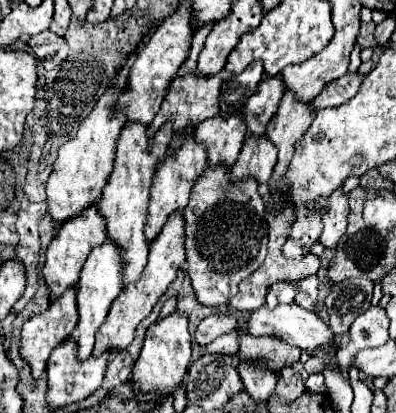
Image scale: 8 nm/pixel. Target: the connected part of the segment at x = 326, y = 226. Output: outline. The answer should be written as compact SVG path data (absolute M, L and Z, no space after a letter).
M339 187L331 193L331 199L319 199L319 207L327 207L327 211L323 213L323 233L319 235L319 241L325 247L335 249L347 227L347 195Z

